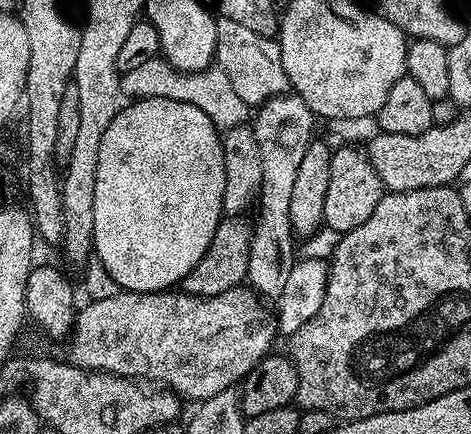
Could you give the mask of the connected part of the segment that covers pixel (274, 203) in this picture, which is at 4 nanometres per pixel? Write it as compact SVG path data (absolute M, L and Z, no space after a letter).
M295 93L276 95L267 100L256 108L251 119L255 141L259 141L259 153L263 157L263 181L255 209L258 211L257 223L252 226L247 283L258 296L269 301L276 300L277 295L283 293L283 285L295 262L295 236L291 229L290 212L291 189L295 186L295 176L303 162L303 153L307 153L307 145L315 139L313 122L313 110L309 108L307 101L303 101Z

